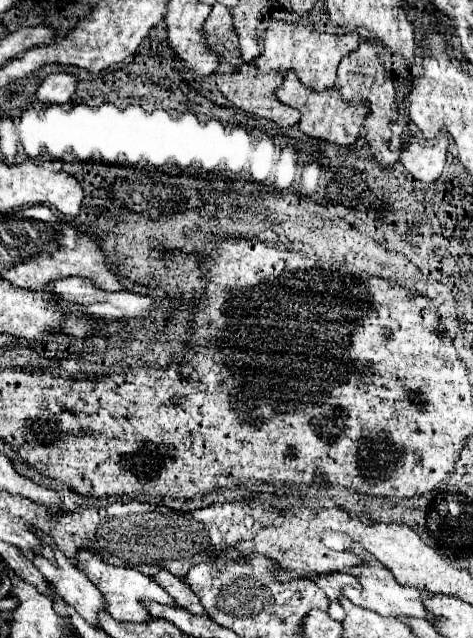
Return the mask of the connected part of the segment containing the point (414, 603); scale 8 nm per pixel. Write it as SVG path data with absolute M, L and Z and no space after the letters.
M370 556L366 558L364 564L360 564L358 568L354 568L354 574L358 574L358 580L362 582L362 592L356 588L344 588L344 596L352 602L358 604L362 608L374 610L380 616L390 616L390 618L422 618L432 622L434 614L424 606L422 602L422 594L418 588L412 586L402 586L394 580L394 576L390 572L386 572L386 568L378 566L376 560L370 560Z

